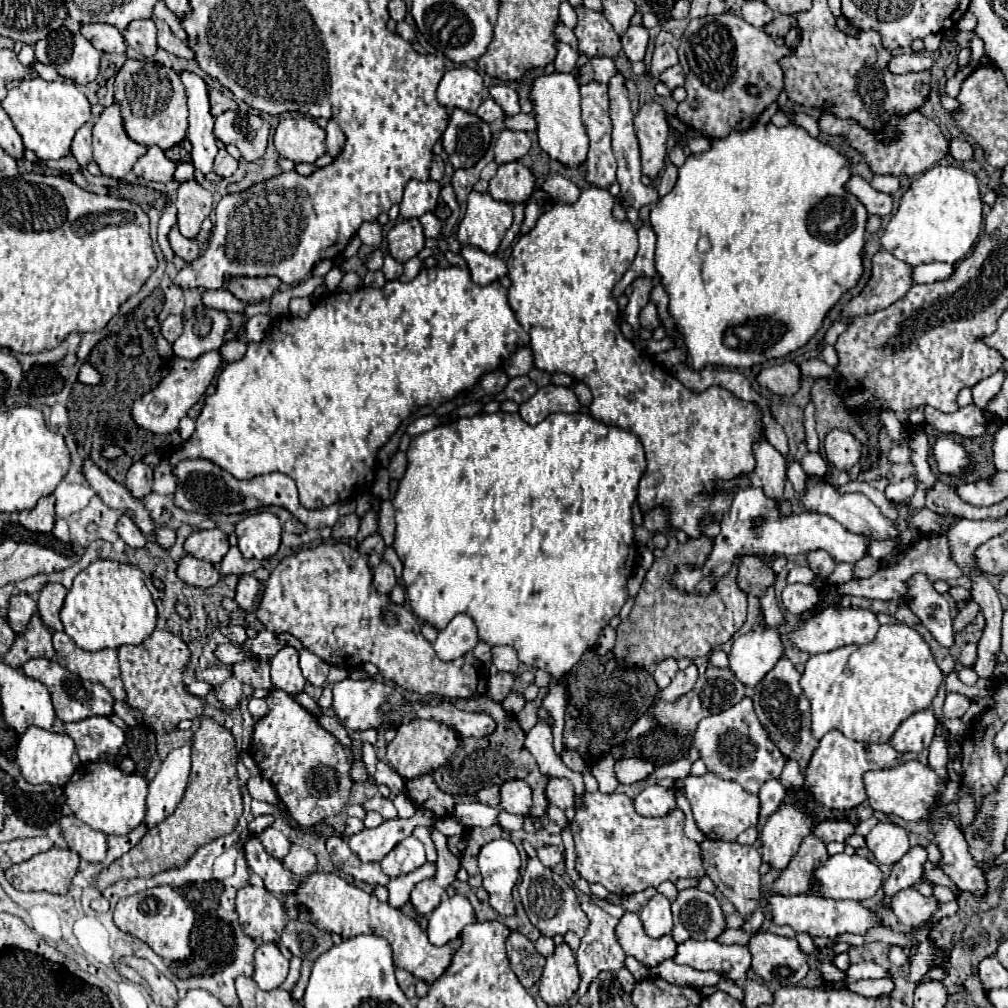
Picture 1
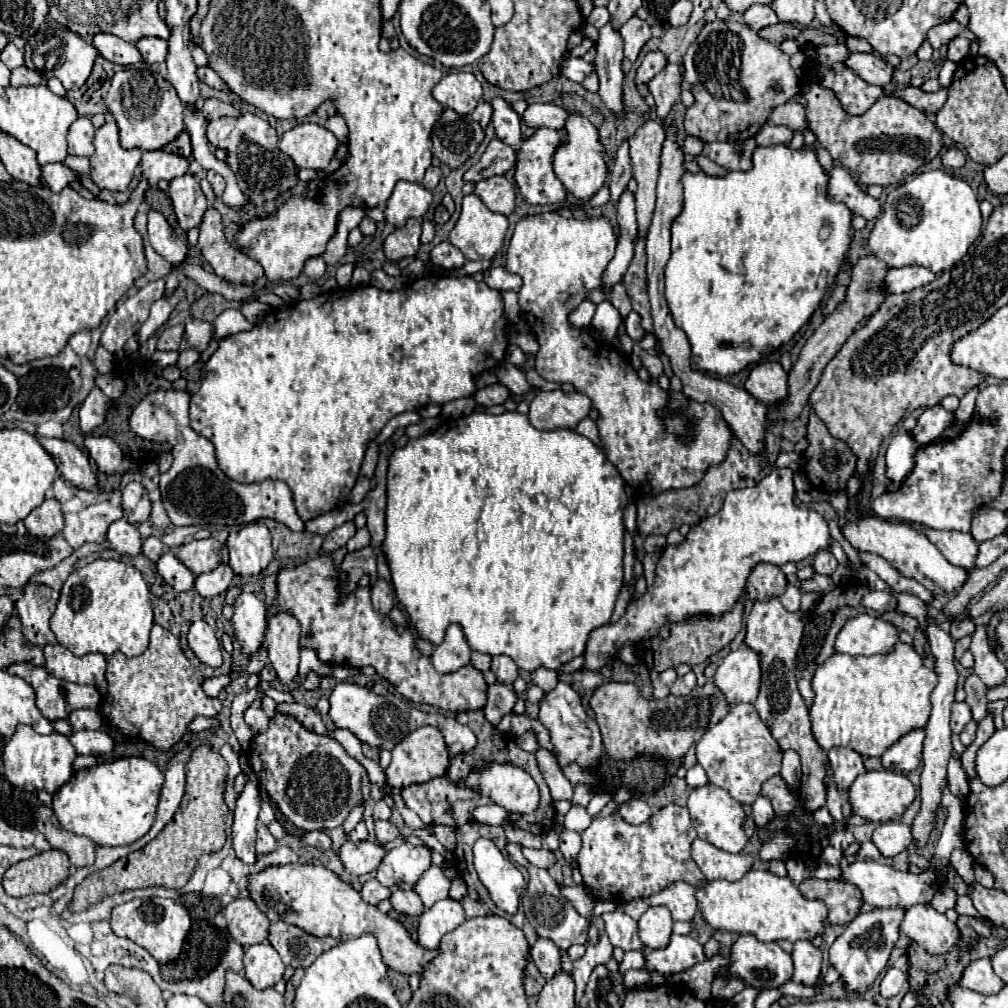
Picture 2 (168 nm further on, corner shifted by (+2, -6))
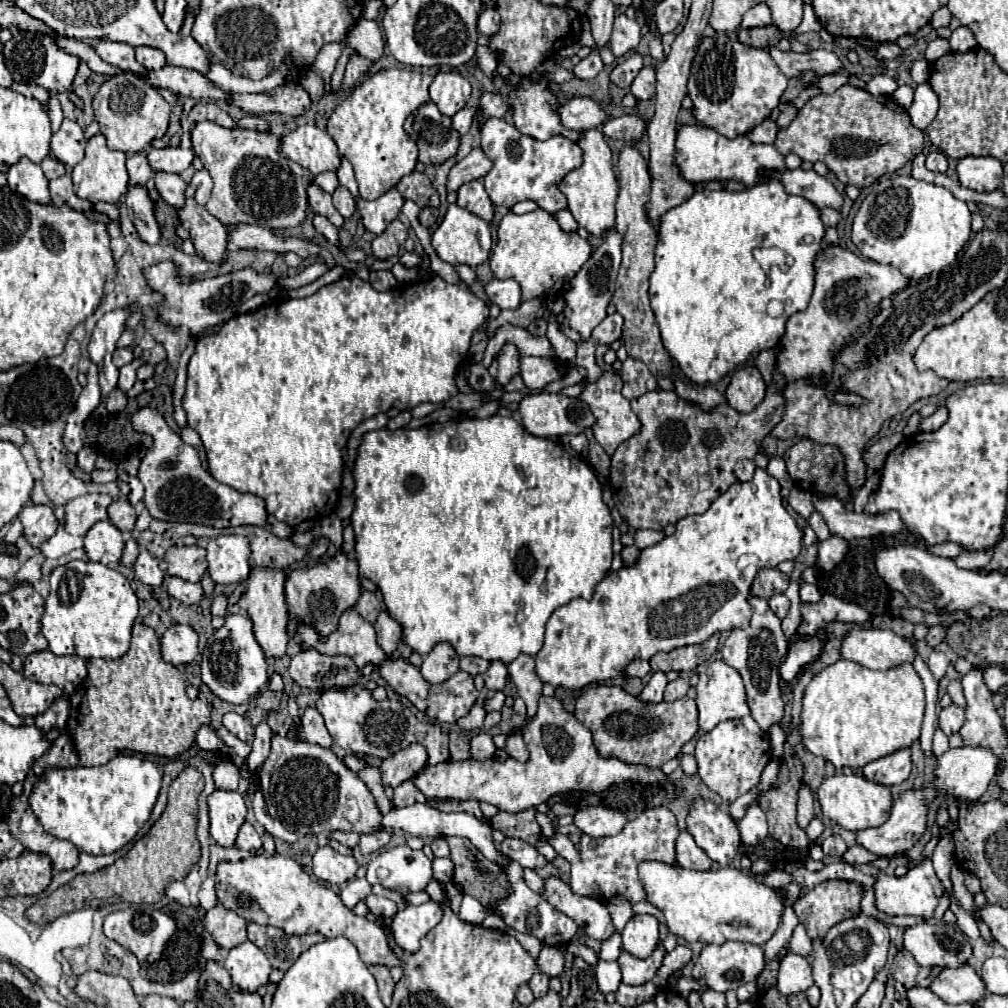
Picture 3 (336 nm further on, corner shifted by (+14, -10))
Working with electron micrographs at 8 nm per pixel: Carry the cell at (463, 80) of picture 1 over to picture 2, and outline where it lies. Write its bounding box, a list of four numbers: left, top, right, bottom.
[433,71,481,115]

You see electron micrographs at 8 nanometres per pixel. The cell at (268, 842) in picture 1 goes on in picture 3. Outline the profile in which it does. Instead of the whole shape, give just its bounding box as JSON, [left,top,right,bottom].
[235,823,261,851]

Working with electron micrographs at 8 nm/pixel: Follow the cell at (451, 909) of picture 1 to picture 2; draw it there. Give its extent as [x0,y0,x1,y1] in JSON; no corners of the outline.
[417,899,465,949]

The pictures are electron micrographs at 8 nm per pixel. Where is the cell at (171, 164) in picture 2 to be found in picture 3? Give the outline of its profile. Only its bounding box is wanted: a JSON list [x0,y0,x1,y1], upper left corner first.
[147,147,195,173]

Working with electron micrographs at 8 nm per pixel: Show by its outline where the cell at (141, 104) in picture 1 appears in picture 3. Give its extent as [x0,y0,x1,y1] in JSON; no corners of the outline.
[93,73,171,155]

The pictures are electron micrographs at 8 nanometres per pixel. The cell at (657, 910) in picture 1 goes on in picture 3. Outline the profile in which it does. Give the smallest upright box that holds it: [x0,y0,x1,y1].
[623,915,659,959]

